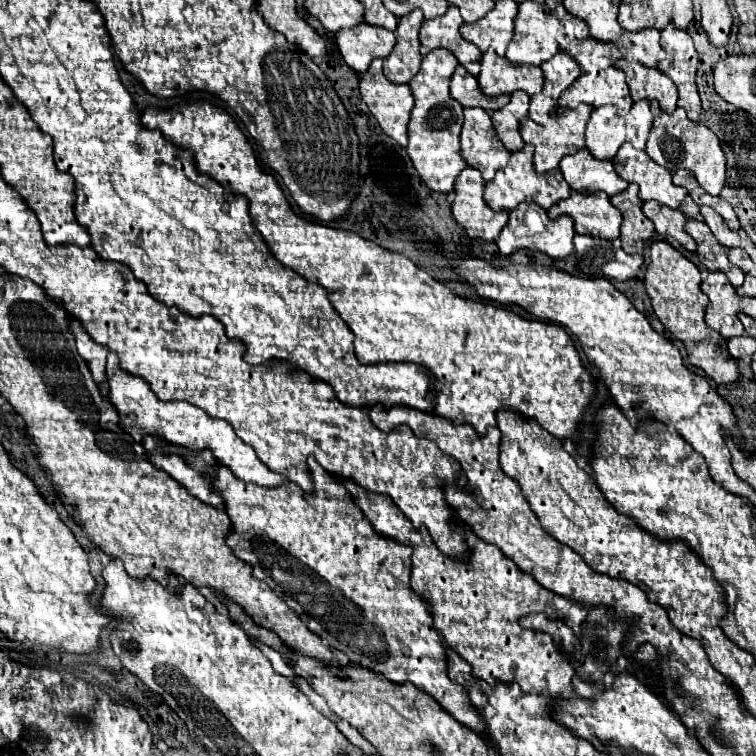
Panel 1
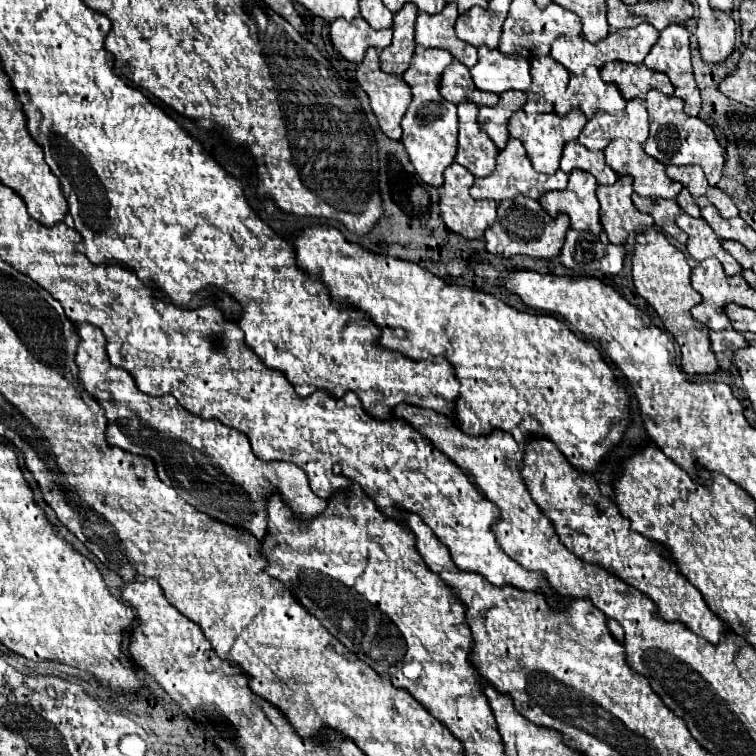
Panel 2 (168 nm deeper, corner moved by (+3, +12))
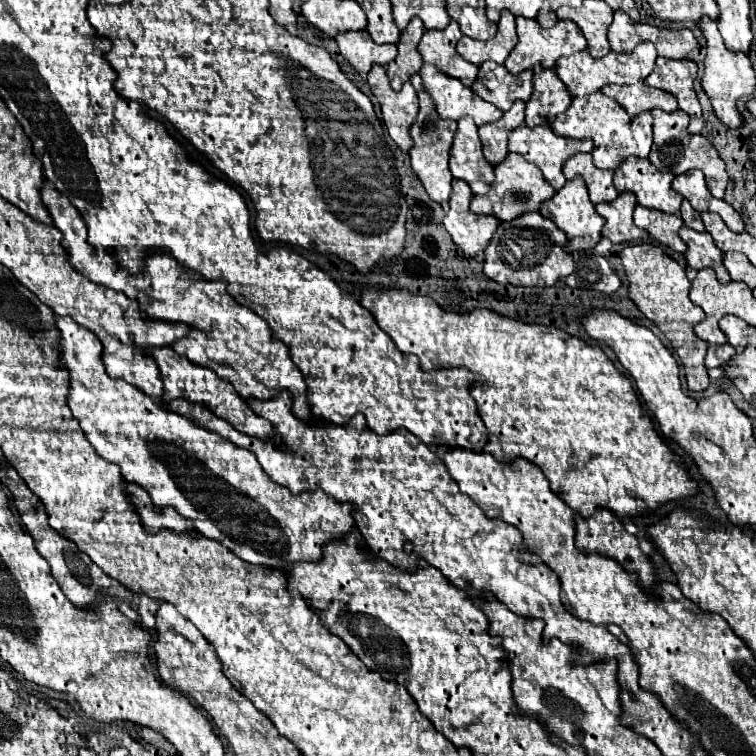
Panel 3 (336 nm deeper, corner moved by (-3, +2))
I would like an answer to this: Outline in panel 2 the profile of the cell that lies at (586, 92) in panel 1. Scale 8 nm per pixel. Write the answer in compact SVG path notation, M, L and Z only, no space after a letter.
M590 66L586 74L570 76L568 96L570 96L570 106L580 108L588 118L594 116L596 110L604 112L624 110L626 104L618 86L612 82L604 82L596 66Z

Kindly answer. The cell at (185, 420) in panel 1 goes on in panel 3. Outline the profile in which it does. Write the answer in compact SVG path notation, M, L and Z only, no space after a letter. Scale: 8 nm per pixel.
M56 316L56 328L60 330L58 348L60 362L58 368L68 370L70 374L70 390L66 396L66 404L72 416L80 422L82 432L94 450L108 462L120 466L120 472L126 480L138 482L152 498L154 506L174 508L182 516L194 522L194 528L238 554L238 558L270 568L282 568L292 562L318 562L322 558L322 546L344 538L354 526L354 504L336 502L322 490L314 494L290 494L284 486L278 486L270 476L262 470L260 462L250 454L250 450L234 446L230 440L196 426L192 420L170 412L168 408L158 406L154 400L138 390L136 386L114 380L106 374L102 364L102 344L96 334L76 324L70 316Z

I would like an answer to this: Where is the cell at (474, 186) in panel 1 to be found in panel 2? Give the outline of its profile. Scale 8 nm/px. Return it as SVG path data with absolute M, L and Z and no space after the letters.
M458 162L450 164L444 170L444 186L440 188L440 210L446 226L464 238L482 238L484 232L496 222L496 202L492 200L474 200L470 196L470 188L474 184L474 176Z

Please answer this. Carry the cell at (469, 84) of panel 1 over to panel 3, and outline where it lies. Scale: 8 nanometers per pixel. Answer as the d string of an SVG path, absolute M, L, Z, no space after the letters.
M432 64L422 66L420 78L422 78L426 92L432 98L436 112L442 118L458 120L462 116L472 116L476 126L482 126L486 122L494 122L502 116L502 112L494 104L478 98L478 94L474 94L470 88L462 86L462 82L458 82L458 78L450 78L448 74L440 72Z

